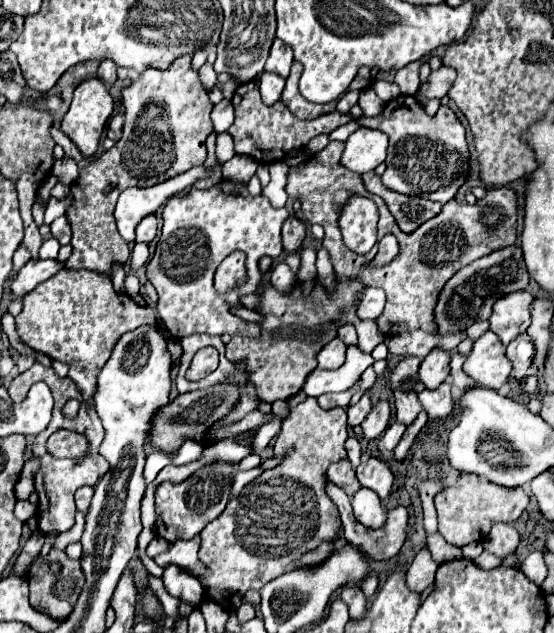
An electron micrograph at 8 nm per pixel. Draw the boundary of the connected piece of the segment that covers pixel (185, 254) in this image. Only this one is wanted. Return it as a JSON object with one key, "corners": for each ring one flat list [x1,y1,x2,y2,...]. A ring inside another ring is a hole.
{"corners":[[228,180,218,182,210,190,196,190,192,188,188,194,180,198,170,198,162,212,164,228,162,236,158,240,154,258,148,262,146,276,154,284,158,292,158,316,164,320,166,330,172,334,172,338,180,340,190,334,230,334,230,336,242,336,242,338,260,338,260,324,248,322,238,318,230,308,240,306,240,298,246,294,256,294,262,282,262,274,258,270,258,260,262,256,280,256,282,254,282,242,280,242,280,228,290,218,290,212,286,208,272,208,266,196,250,196,244,184,232,184],[234,250,242,250,248,254,248,282,244,288,238,288,236,294,220,296,214,290,214,272,218,264]]}

